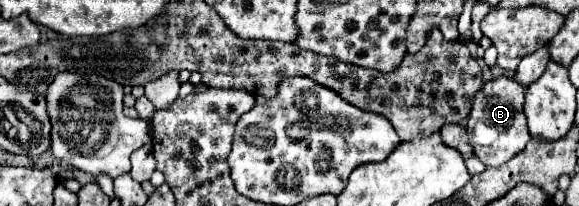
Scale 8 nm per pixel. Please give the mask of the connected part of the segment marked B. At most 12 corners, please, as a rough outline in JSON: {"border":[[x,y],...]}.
{"border":[[482,83],[468,117],[474,155],[500,167],[532,139],[526,87]]}

